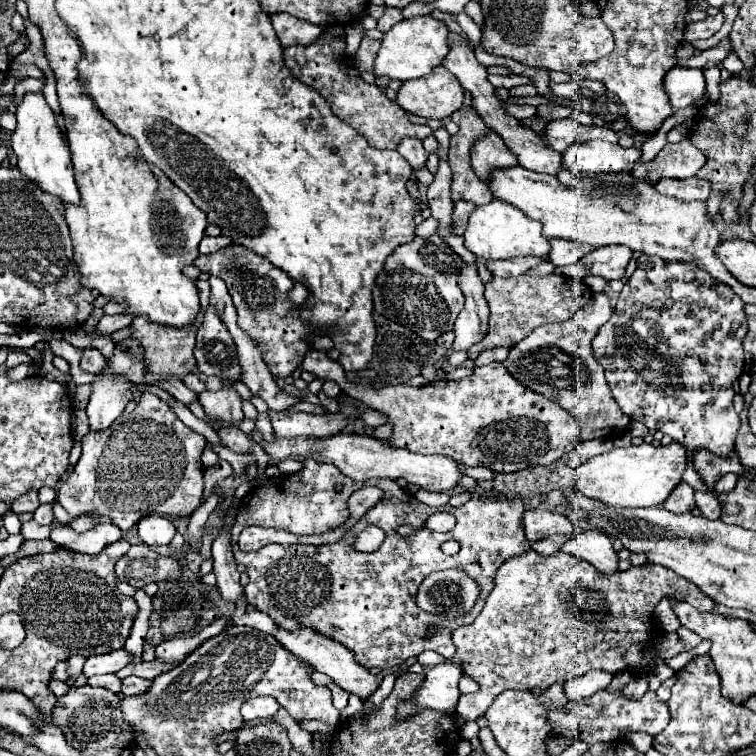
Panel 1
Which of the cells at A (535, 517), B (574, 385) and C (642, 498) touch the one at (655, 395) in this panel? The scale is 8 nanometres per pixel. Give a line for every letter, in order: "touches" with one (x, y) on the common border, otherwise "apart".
A: apart
B: touches (603, 368)
C: touches (682, 445)

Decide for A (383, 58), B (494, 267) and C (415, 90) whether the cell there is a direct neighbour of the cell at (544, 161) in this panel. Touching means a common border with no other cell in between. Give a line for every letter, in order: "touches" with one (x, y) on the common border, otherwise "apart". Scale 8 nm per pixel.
A: touches (449, 48)
B: apart
C: touches (453, 76)

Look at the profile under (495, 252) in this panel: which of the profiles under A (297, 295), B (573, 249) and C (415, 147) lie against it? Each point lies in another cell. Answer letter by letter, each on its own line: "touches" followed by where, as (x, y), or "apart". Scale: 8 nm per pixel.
A: apart
B: touches (550, 248)
C: apart

